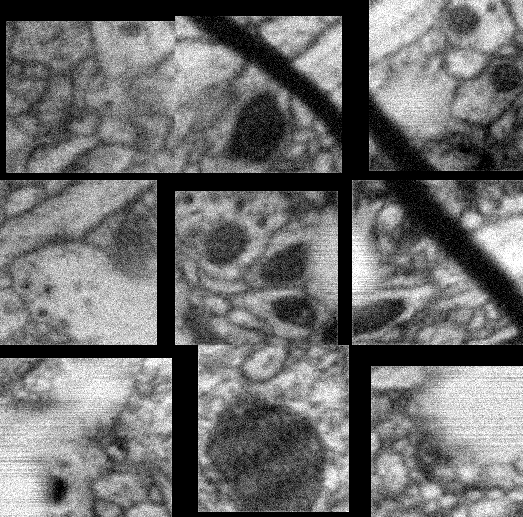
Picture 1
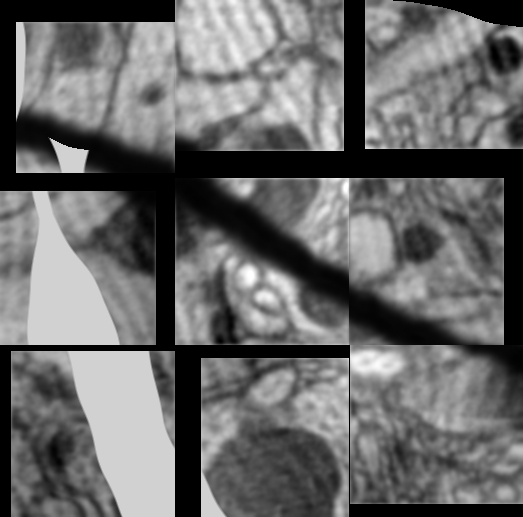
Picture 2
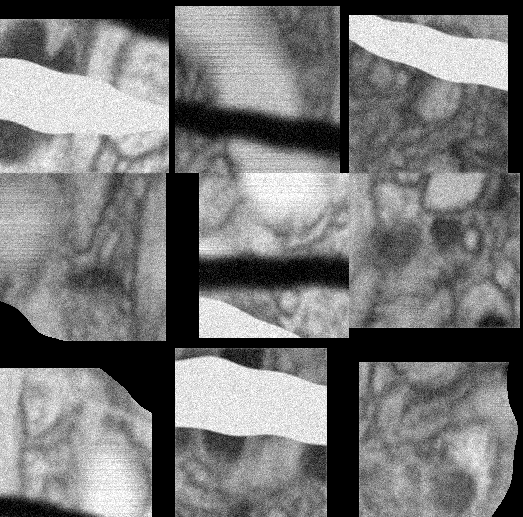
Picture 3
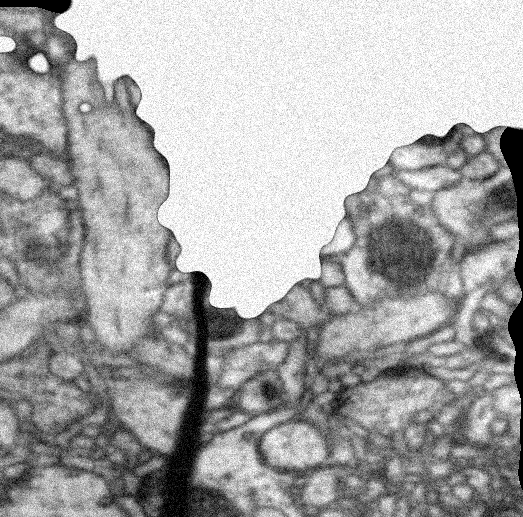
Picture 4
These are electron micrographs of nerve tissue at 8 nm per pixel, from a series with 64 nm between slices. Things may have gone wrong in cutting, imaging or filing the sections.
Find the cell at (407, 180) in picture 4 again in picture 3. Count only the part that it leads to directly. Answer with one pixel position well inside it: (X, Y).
(436, 313)

